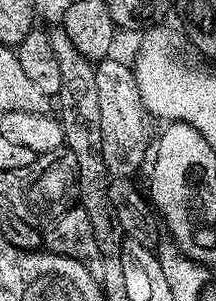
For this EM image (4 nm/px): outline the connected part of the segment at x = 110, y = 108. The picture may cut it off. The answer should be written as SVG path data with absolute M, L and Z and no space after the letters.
M109 55L103 61L96 65L96 78L98 79L98 107L102 111L102 159L106 163L106 171L109 178L116 179L116 177L132 177L144 165L144 156L149 156L150 145L148 149L148 123L150 123L150 116L147 110L144 109L142 103L142 96L138 91L138 83L135 81L133 73L133 66L128 61L115 61L115 56Z

